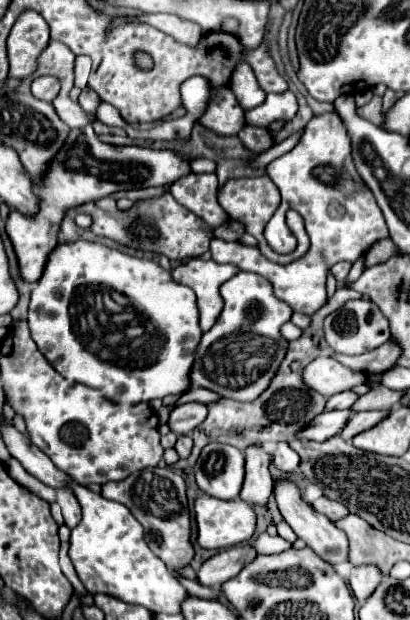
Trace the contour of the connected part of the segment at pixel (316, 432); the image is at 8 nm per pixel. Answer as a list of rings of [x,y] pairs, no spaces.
[[[353,410],[325,412],[325,414],[321,414],[321,418],[315,418],[313,426],[309,426],[309,430],[305,430],[305,434],[301,434],[299,438],[315,440],[315,442],[327,440],[327,438],[339,434],[345,428],[345,424],[349,422],[351,416],[353,416]]]

